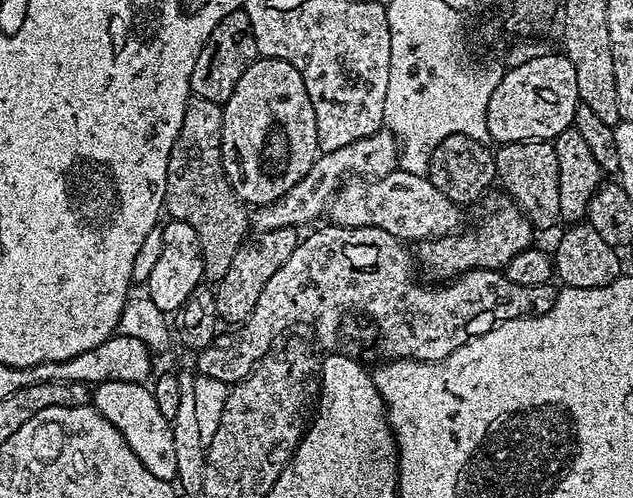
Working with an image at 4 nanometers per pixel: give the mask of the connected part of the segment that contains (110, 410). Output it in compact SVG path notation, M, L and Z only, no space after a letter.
M101 382L95 386L91 394L91 404L121 435L141 463L153 476L173 476L177 473L175 464L175 440L171 419L159 412L159 404L155 404L155 396L148 385L142 383L123 383L114 385L111 382Z

